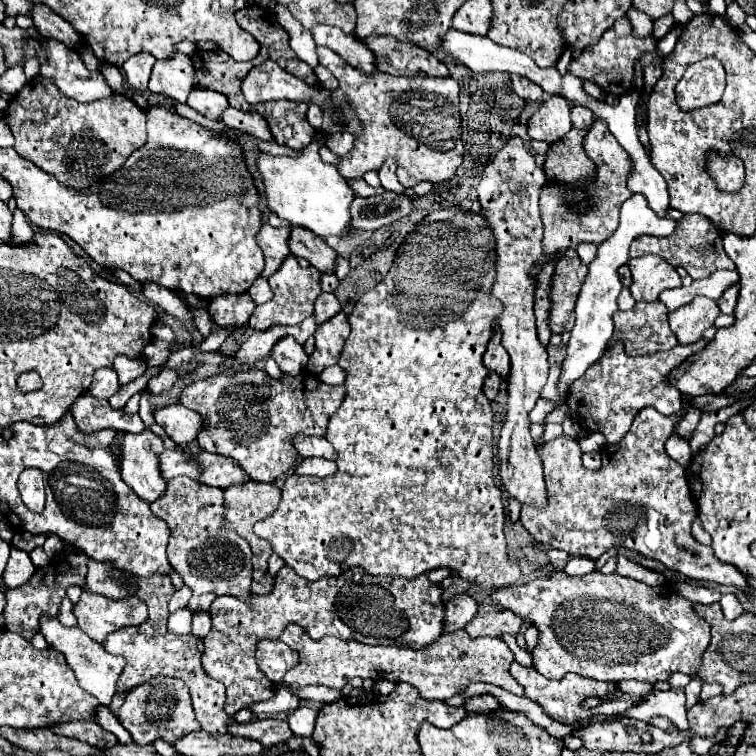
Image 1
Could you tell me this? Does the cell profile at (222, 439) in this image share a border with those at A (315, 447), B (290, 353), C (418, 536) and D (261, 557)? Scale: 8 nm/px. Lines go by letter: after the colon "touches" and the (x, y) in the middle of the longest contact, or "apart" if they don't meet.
A: touches (304, 434)
B: touches (289, 374)
C: touches (332, 415)
D: touches (261, 481)

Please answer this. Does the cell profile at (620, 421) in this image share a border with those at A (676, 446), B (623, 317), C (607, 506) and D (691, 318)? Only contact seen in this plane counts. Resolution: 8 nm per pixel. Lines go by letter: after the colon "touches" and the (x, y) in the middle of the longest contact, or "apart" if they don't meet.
A: apart
B: touches (643, 355)
C: touches (639, 410)
D: touches (691, 342)

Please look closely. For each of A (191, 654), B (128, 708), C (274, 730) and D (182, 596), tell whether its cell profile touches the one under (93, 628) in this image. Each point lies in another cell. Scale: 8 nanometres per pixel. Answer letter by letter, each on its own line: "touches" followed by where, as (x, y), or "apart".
A: touches (122, 599)
B: apart
C: apart
D: apart

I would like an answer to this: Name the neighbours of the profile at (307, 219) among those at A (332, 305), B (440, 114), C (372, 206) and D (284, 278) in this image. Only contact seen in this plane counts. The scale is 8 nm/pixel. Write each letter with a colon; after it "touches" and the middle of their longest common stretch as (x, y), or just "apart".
A: apart
B: touches (340, 174)
C: touches (349, 213)
D: apart

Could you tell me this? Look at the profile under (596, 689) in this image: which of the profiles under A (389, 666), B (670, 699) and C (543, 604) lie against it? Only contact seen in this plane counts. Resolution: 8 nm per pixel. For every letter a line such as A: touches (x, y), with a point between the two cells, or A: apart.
A: touches (516, 679)
B: touches (624, 711)
C: touches (571, 672)

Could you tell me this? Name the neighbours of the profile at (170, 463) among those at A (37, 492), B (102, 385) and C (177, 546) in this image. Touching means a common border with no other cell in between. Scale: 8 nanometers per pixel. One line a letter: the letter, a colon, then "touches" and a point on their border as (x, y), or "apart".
A: apart
B: apart
C: touches (183, 474)

